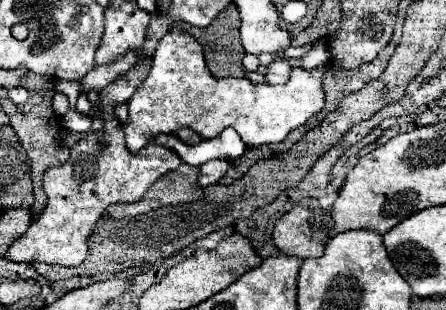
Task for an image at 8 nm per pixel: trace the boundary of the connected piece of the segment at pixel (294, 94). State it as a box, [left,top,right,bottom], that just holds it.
[124,27,328,151]

